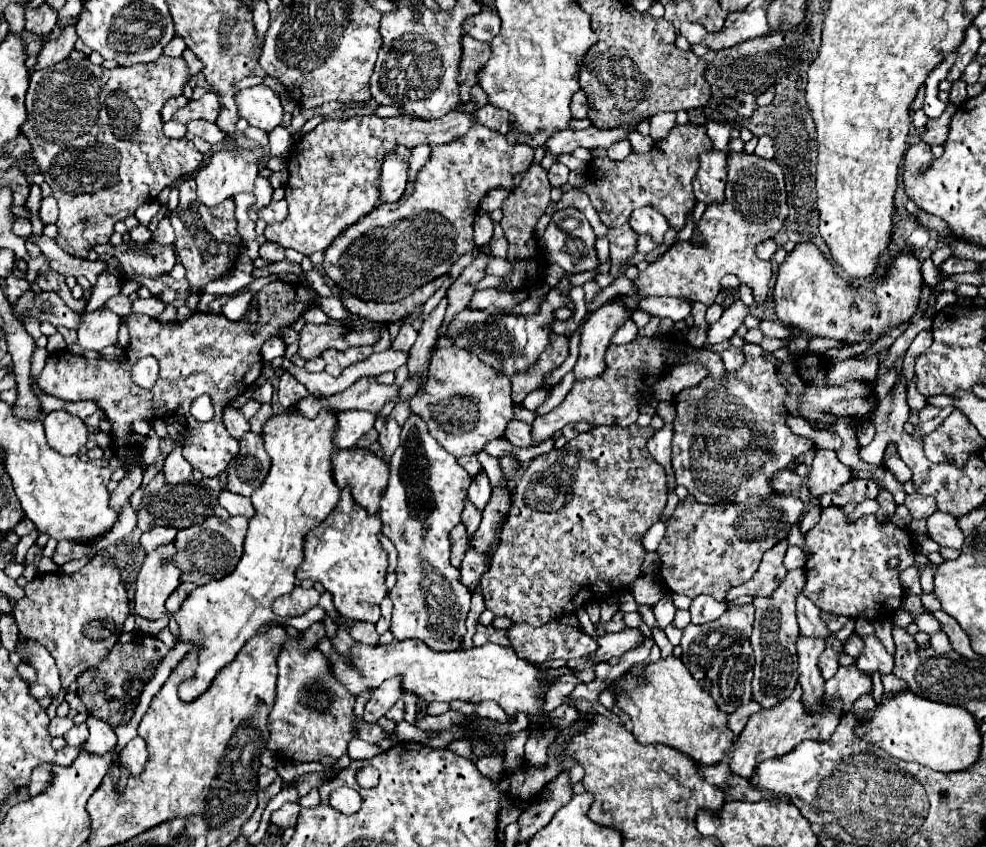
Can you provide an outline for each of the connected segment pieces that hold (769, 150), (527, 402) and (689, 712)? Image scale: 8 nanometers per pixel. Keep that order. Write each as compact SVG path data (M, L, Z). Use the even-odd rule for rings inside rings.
M761 136L755 148L755 154L759 154L761 158L773 158L773 140L767 136Z
M539 388L539 390L533 390L531 394L527 394L526 398L523 400L524 408L528 410L537 410L547 398L549 398L549 394L551 394L551 390L547 390L547 388Z
M675 656L661 658L655 664L645 664L645 676L649 684L637 688L631 694L619 692L617 704L623 708L633 724L633 734L641 744L667 744L695 758L705 766L727 762L735 734L729 730L729 714L723 714L711 698L711 682L695 682L691 672Z

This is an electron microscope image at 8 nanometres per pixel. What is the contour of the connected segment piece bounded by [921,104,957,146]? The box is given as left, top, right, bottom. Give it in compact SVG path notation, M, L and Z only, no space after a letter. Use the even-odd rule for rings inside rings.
M949 104L947 110L945 110L939 118L929 120L927 126L925 126L925 132L923 132L923 138L921 138L921 140L927 142L929 146L931 146L931 144L945 144L947 132L949 132L949 122L951 122L955 110L957 110L957 108L955 108L953 104Z

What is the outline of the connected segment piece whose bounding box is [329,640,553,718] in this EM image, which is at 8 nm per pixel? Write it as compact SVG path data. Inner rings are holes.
M393 640L389 646L363 646L357 644L351 656L355 670L351 670L341 656L329 656L333 674L347 686L353 696L359 696L367 688L377 688L383 680L393 678L395 674L403 676L403 690L415 692L419 698L427 702L451 702L451 700L465 700L465 702L483 702L493 700L497 702L511 718L525 712L527 716L547 716L543 710L545 694L553 678L541 678L545 670L537 664L523 662L517 658L511 646L499 644L485 644L481 648L469 650L453 650L453 652L433 652L419 640Z

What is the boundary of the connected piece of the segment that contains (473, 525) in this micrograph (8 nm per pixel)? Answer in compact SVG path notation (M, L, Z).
M465 500L465 510L463 510L463 522L465 522L465 526L467 526L467 534L469 534L469 538L475 534L475 530L477 530L477 526L479 526L479 522L481 522L481 514L479 514L479 510L475 510L475 506L471 506L471 502L467 502Z

